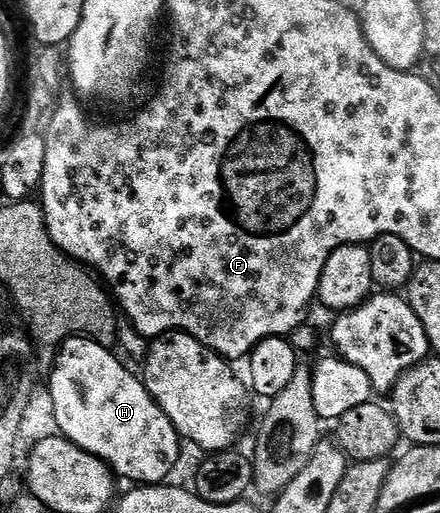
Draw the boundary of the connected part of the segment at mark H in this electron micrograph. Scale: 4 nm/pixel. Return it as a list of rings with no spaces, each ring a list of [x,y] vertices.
[[[68,338],[51,367],[49,398],[53,401],[53,418],[62,435],[79,448],[91,452],[109,465],[118,479],[130,478],[133,484],[161,484],[174,473],[181,459],[182,437],[159,404],[147,392],[144,381],[137,378],[113,355],[108,346],[100,346],[89,338]]]

